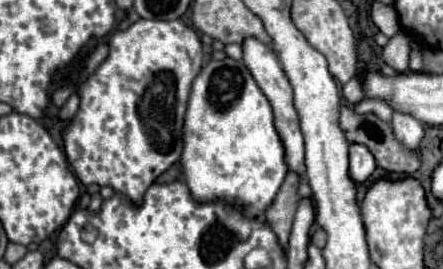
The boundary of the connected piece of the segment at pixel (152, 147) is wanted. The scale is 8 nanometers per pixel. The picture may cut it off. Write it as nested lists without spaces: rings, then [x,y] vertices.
[[[140,19],[134,25],[130,25],[124,31],[116,31],[110,41],[108,41],[110,53],[106,57],[106,61],[80,85],[78,95],[80,95],[80,107],[78,113],[72,117],[72,121],[68,123],[68,127],[64,129],[64,151],[68,157],[68,163],[72,165],[76,177],[80,179],[80,183],[84,185],[100,185],[100,187],[112,187],[114,193],[120,193],[124,197],[128,197],[132,201],[132,205],[142,205],[144,201],[144,193],[146,189],[164,173],[170,169],[170,165],[174,165],[184,149],[184,133],[182,133],[182,125],[184,125],[184,113],[186,113],[186,105],[188,105],[188,97],[192,91],[192,81],[196,79],[200,67],[202,67],[202,43],[200,37],[194,29],[190,29],[188,25],[184,25],[182,21],[174,19],[174,21],[162,21],[162,19]]]

